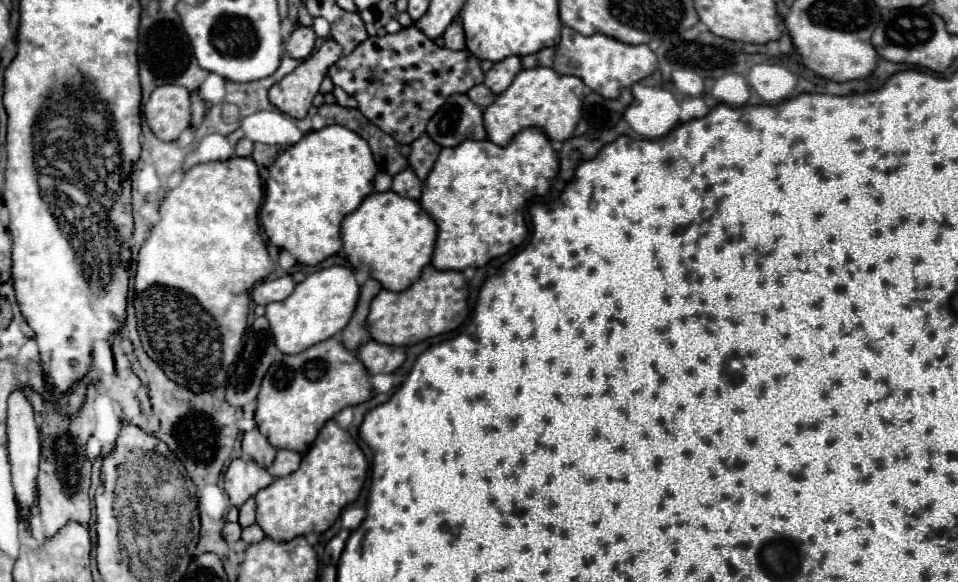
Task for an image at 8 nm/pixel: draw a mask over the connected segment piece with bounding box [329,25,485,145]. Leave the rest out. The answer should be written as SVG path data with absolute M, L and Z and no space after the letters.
M417 25L403 27L395 35L385 37L367 37L359 47L355 47L353 53L341 57L335 65L329 67L331 81L341 87L343 91L357 91L357 103L359 111L375 123L379 129L389 133L399 143L413 143L427 127L427 121L435 111L445 103L445 99L453 93L467 93L471 87L483 83L485 73L479 67L479 59L471 55L467 49L463 51L451 51L447 47L435 45L435 41L427 39L423 31L419 31Z

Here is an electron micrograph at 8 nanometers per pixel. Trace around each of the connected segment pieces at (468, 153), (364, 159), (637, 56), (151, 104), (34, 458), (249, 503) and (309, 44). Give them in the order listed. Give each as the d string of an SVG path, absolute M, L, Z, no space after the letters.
M535 127L523 129L507 147L499 147L489 139L467 139L459 147L441 149L419 199L441 233L431 261L433 267L443 271L477 269L521 245L527 235L527 227L521 227L523 205L531 197L547 195L557 173L559 161L551 141Z
M343 125L309 131L271 165L265 185L261 223L273 245L287 249L299 263L317 265L341 251L341 221L373 193L377 165L365 139Z
M563 27L553 69L561 75L575 75L583 79L587 87L605 99L617 99L621 89L631 87L657 69L657 55L647 45L627 45L605 35L585 37L571 27Z
M159 85L143 107L143 115L151 131L161 141L175 141L181 131L189 127L191 99L189 91L181 85Z
M15 389L7 401L7 447L9 447L9 461L11 461L11 479L15 497L19 499L19 509L23 517L29 517L35 501L35 485L39 473L39 429L35 425L35 413L23 389Z
M251 497L239 507L239 525L249 527L253 523L255 523L255 499Z
M299 25L299 27L291 33L289 41L285 43L285 53L291 55L293 59L303 61L303 59L307 59L307 57L311 55L313 45L315 45L315 39L317 39L317 35L315 35L313 27L303 27L303 25Z

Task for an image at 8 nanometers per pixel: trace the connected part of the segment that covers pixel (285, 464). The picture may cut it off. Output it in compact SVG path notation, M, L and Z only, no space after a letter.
M277 449L277 457L267 471L275 477L285 477L285 475L293 473L299 467L299 463L301 463L301 453L287 451L287 449Z

